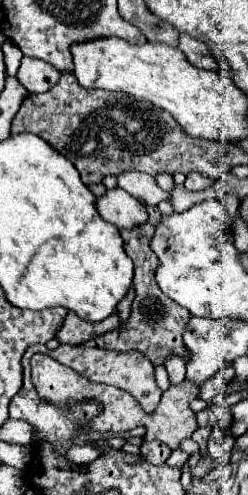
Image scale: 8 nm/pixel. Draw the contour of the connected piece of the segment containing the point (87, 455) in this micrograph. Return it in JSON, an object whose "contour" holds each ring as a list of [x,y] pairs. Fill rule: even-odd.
{"contour":[[[72,444],[70,448],[66,448],[66,460],[82,464],[82,466],[86,466],[86,464],[94,462],[96,458],[100,458],[98,454],[102,454],[102,452],[96,450],[94,446],[74,446]]]}

